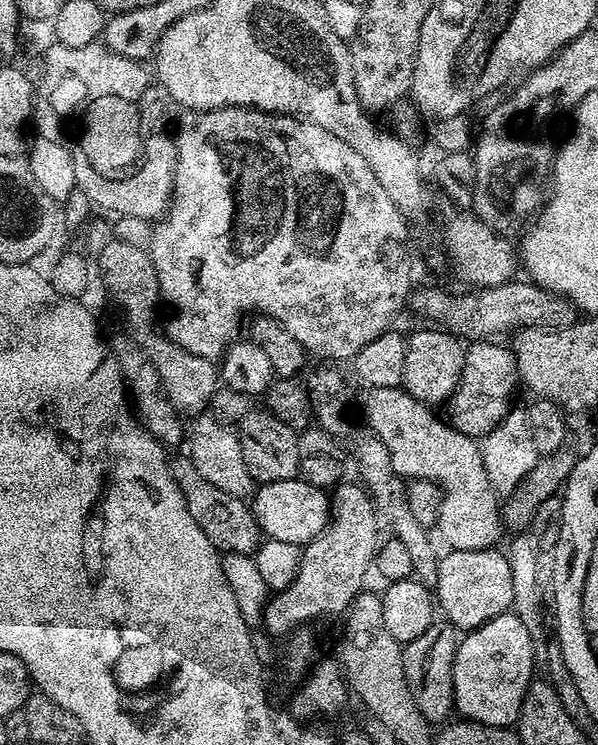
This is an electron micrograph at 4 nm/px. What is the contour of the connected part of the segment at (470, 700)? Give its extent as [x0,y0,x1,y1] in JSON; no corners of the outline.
[454,610,538,728]

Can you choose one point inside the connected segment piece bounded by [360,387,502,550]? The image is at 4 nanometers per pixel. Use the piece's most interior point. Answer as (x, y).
(421, 447)

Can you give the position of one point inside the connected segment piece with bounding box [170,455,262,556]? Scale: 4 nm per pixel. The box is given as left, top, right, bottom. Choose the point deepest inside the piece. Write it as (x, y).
(229, 522)

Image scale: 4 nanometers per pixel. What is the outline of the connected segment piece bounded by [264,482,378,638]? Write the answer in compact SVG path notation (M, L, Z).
M341 482L335 485L334 491L330 496L330 519L328 525L322 530L322 534L318 534L309 544L303 545L302 555L300 557L300 565L298 566L298 574L294 578L294 582L290 582L290 586L286 586L286 590L275 593L271 598L272 601L264 608L264 624L268 627L268 632L272 636L287 637L297 626L307 625L308 620L316 620L319 616L328 616L331 612L343 613L345 609L351 605L353 598L362 591L365 587L364 575L369 571L370 573L374 568L374 561L376 559L376 549L378 547L378 539L376 540L376 520L378 524L378 513L376 507L372 504L372 498L368 495L367 491L359 483L348 484L349 482Z

